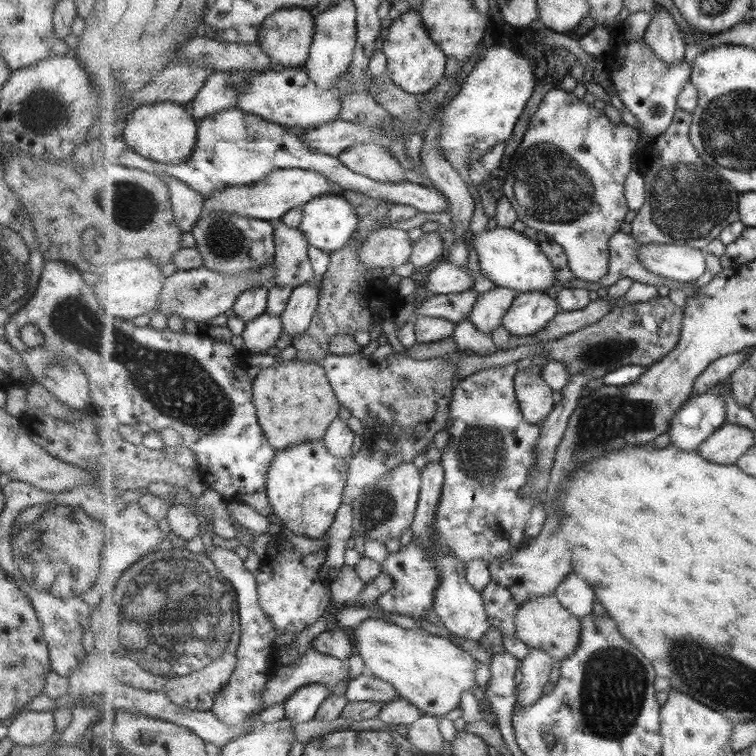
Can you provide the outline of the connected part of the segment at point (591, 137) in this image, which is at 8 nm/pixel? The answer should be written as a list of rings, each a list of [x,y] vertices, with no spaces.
[[[553,89],[547,92],[539,110],[531,118],[531,128],[515,154],[515,166],[504,185],[504,193],[511,200],[519,218],[529,227],[549,234],[568,254],[571,270],[587,282],[599,282],[609,274],[611,264],[611,236],[621,232],[621,226],[629,214],[626,199],[626,183],[636,167],[635,148],[641,132],[624,122],[611,122],[599,106],[591,104],[591,116],[587,116],[587,102],[573,92]]]

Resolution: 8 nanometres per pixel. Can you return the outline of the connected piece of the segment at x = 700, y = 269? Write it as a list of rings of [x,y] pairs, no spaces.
[[[639,244],[639,257],[649,271],[679,282],[694,283],[708,269],[705,251],[689,245]]]

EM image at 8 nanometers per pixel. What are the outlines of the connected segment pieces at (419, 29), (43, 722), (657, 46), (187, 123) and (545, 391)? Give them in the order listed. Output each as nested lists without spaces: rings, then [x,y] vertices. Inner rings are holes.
[[[418,8],[403,13],[397,20],[392,21],[389,33],[382,45],[382,52],[387,58],[388,74],[397,86],[411,94],[426,94],[433,90],[445,77],[447,55],[435,43],[427,31],[423,16]]]
[[[21,710],[7,722],[7,738],[13,744],[35,747],[51,738],[54,733],[54,718],[51,710]]]
[[[660,4],[659,10],[655,9],[652,15],[644,42],[669,66],[679,64],[685,60],[686,34],[681,32],[675,18]]]
[[[156,102],[143,105],[129,114],[122,138],[139,154],[162,163],[185,163],[193,157],[197,147],[199,121],[174,102]]]
[[[540,365],[518,370],[513,380],[525,420],[540,426],[556,406],[553,388],[542,378],[542,368]]]

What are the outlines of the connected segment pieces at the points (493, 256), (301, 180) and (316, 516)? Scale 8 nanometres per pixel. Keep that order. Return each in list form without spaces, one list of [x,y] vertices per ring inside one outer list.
[[[497,225],[479,234],[469,235],[469,239],[469,248],[473,247],[477,253],[481,274],[487,276],[496,287],[513,288],[519,294],[535,290],[554,293],[558,289],[551,259],[543,252],[537,240],[530,240],[523,232]]]
[[[298,168],[277,169],[270,176],[255,185],[235,185],[223,191],[213,192],[206,199],[203,214],[199,216],[197,223],[211,215],[223,215],[223,213],[243,215],[257,219],[267,219],[275,222],[289,213],[290,210],[304,206],[321,194],[333,193],[337,187],[332,180],[324,176],[321,171],[303,170]]]
[[[324,440],[305,442],[276,453],[268,474],[268,497],[274,507],[274,515],[286,531],[311,539],[323,539],[329,534],[344,503],[349,463],[349,460],[333,455]]]

